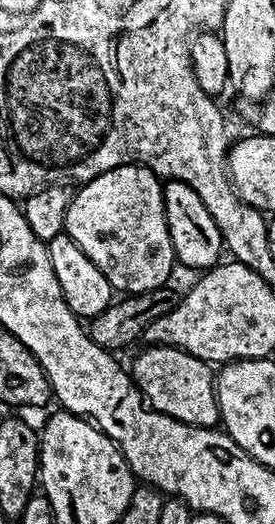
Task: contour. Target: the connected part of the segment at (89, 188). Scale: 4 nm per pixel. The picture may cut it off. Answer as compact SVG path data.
M125 163L123 167L100 173L73 192L66 210L65 234L69 235L72 241L76 241L80 249L84 249L96 269L100 269L100 273L108 277L115 292L139 295L157 287L165 287L171 282L170 274L173 273L174 267L176 268L176 260L164 213L163 186L163 180L146 167L137 163Z

